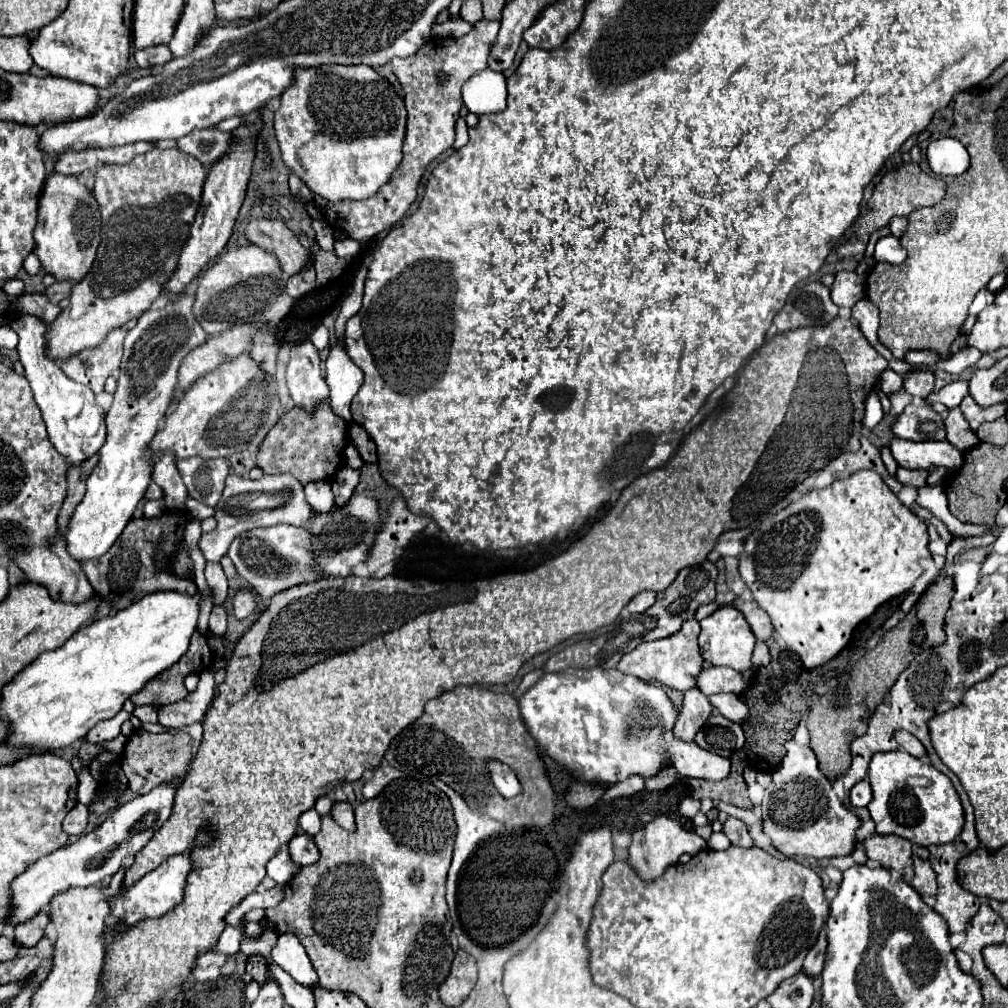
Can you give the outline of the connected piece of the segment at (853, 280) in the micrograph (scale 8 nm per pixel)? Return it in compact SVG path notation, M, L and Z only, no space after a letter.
M846 271L844 280L836 280L834 287L831 287L830 295L832 301L839 308L853 308L863 296L865 296L865 279L856 272Z

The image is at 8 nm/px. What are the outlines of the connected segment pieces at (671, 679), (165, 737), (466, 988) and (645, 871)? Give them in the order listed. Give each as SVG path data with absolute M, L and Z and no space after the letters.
M689 620L683 624L683 628L679 632L675 632L669 638L639 644L633 652L629 652L621 658L617 668L623 674L637 676L645 682L661 682L661 684L671 686L681 692L695 688L695 678L701 672L701 664L703 664L703 658L699 654L699 646L697 646L697 636L699 636L699 622Z
M135 730L121 752L121 766L129 780L129 788L135 794L147 794L155 786L159 786L165 780L171 780L177 774L187 772L187 764L191 762L191 746L193 738L187 730L177 732L165 732L165 734L151 734L145 730Z
M459 950L451 964L449 976L439 986L439 996L447 1006L459 1006L477 982L477 964L471 954Z
M657 816L645 828L633 832L633 842L629 846L629 862L631 866L635 866L639 876L643 876L645 880L653 880L663 874L667 866L675 864L683 852L697 854L703 848L707 848L707 842L699 834L695 834L695 830L685 830L679 822L667 816Z

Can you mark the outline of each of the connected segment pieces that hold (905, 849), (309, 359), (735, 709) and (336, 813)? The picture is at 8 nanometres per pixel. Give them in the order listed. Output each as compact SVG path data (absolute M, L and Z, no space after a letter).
M873 832L871 838L863 840L867 858L889 868L889 870L897 870L903 872L905 866L911 866L911 856L913 856L913 846L911 842L899 838L899 836L891 836L891 834L877 834Z
M307 340L291 348L291 360L287 366L287 386L297 406L313 410L317 402L329 398L329 386L321 376L319 350Z
M715 694L709 700L719 714L733 722L743 722L747 718L747 706L737 698L737 694Z
M335 802L331 808L331 818L343 828L343 830L355 830L355 816L353 806L349 802Z

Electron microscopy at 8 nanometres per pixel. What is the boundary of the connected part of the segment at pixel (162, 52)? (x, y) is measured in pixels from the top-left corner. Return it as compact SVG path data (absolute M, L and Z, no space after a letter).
M165 44L151 46L151 48L145 48L145 50L135 50L135 60L141 68L149 68L149 66L155 66L155 64L167 64L171 58L173 58L171 50Z

